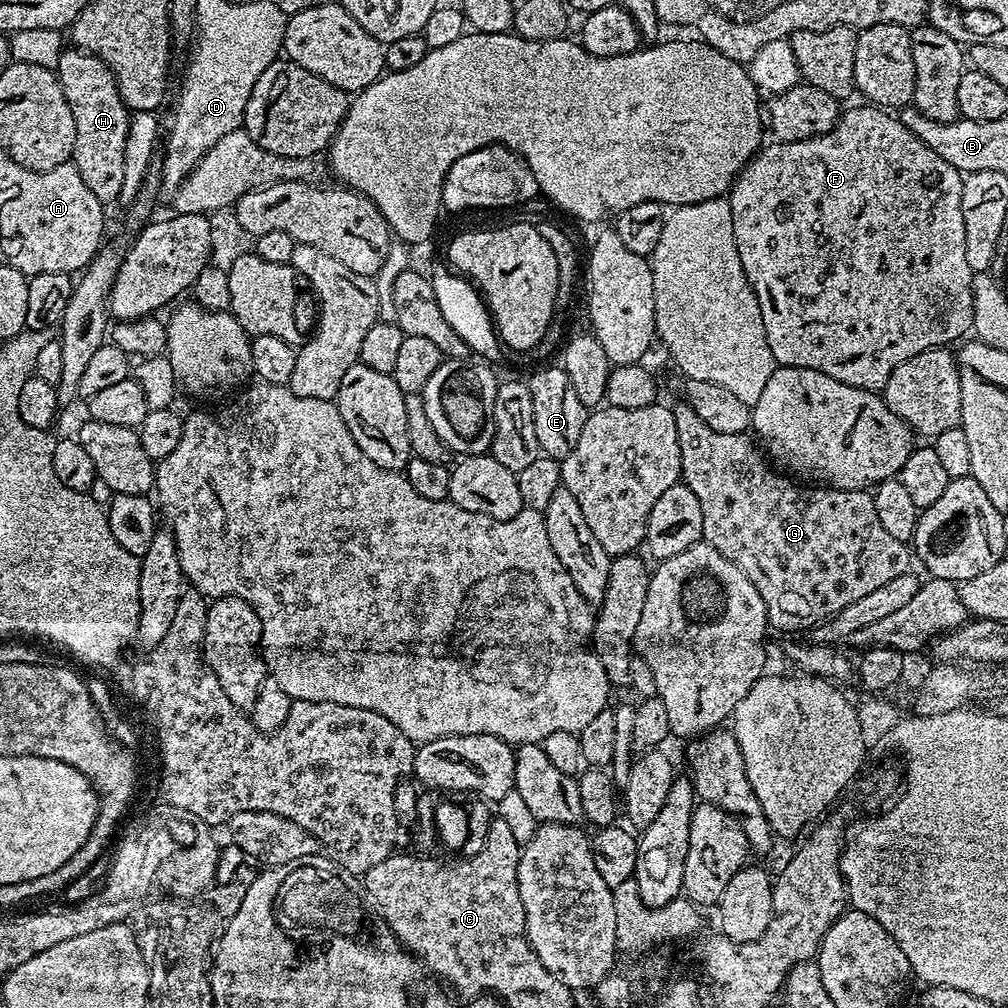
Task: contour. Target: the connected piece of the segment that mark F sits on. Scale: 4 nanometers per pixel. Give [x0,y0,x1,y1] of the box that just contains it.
[726,102,974,394]

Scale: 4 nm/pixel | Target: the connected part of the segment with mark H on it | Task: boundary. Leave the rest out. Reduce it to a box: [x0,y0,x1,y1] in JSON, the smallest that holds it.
[54,46,130,205]

